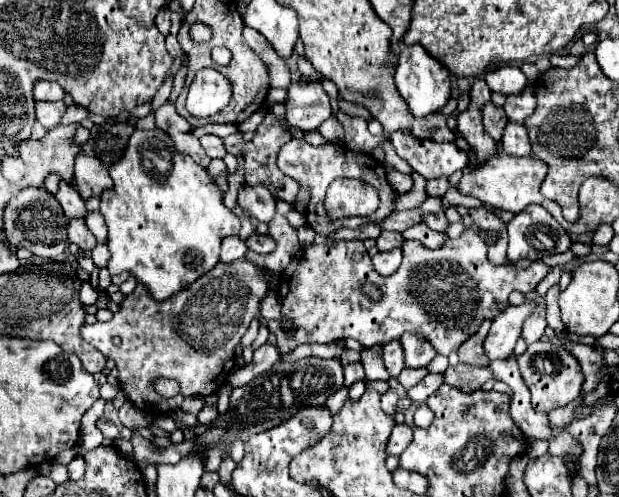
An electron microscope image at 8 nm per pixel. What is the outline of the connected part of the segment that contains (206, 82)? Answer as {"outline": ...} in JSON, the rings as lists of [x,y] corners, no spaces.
{"outline":[[[204,68],[190,84],[186,108],[194,116],[210,116],[230,102],[228,80],[214,68]]]}

